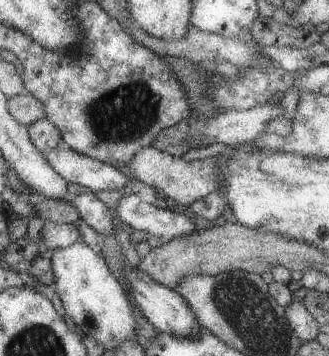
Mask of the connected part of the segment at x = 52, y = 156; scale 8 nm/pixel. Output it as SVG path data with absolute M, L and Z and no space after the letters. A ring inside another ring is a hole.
M71 149L50 150L45 160L67 183L87 186L93 193L100 190L118 191L131 182L131 177L125 176L113 166Z

